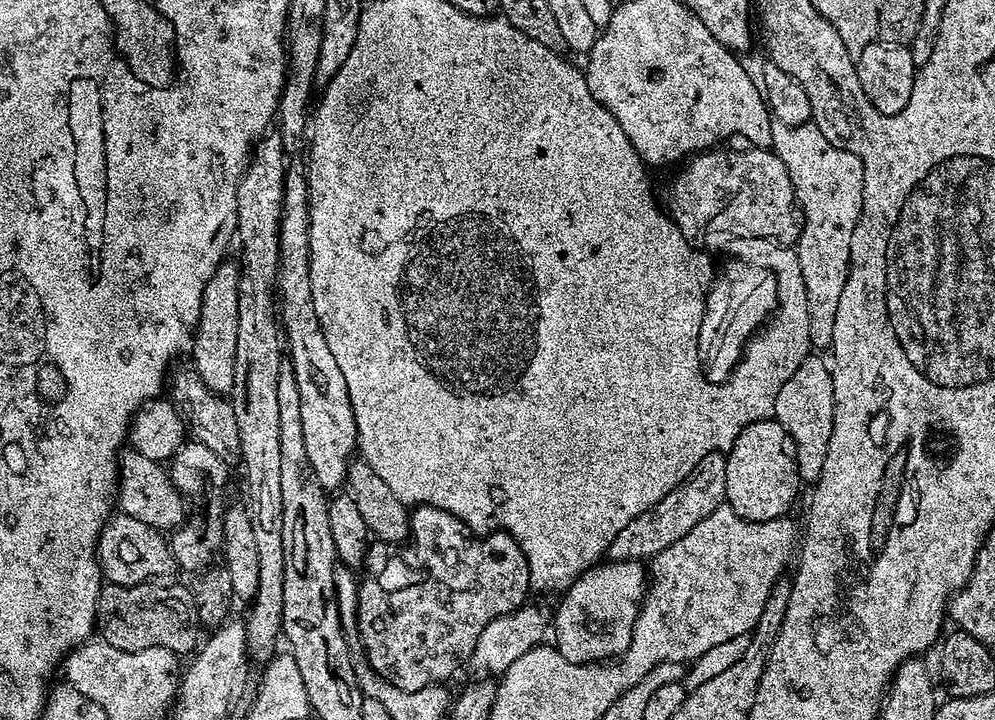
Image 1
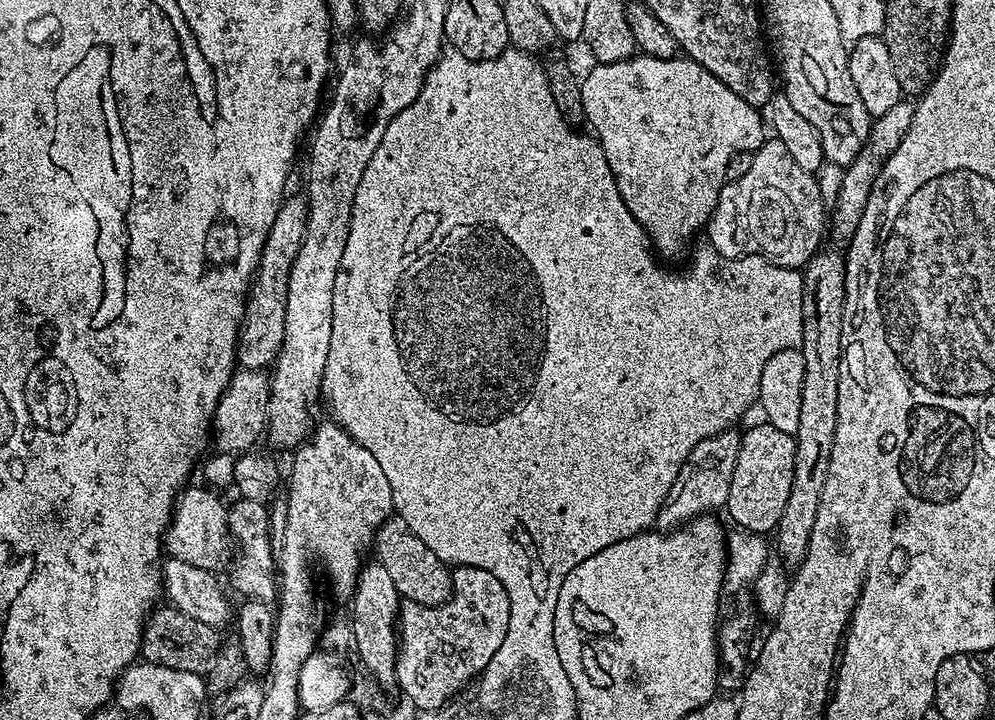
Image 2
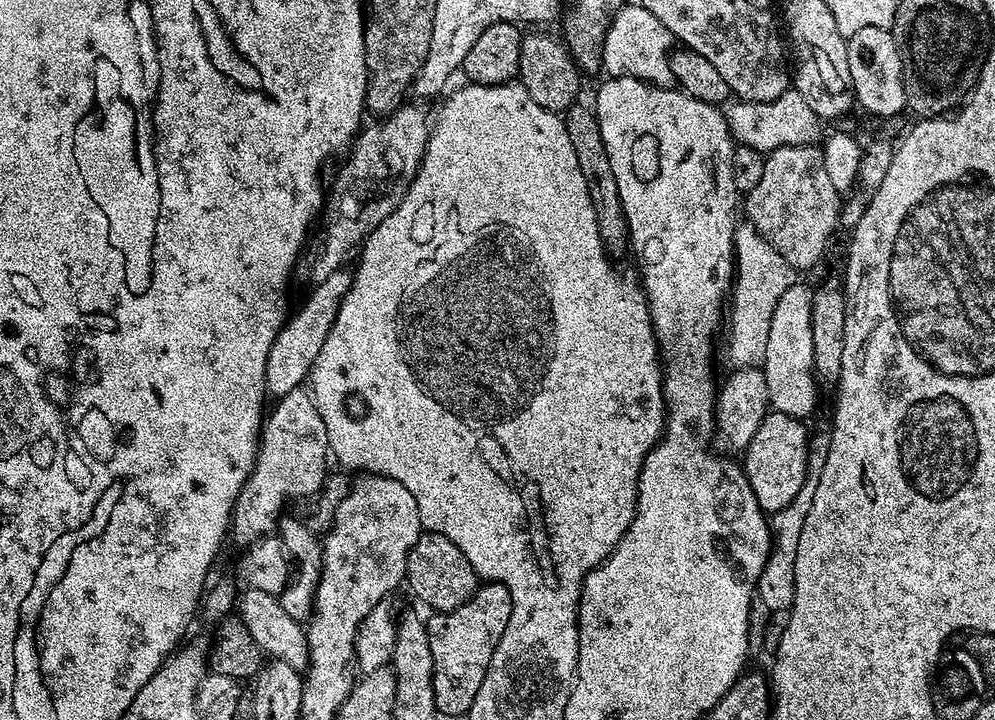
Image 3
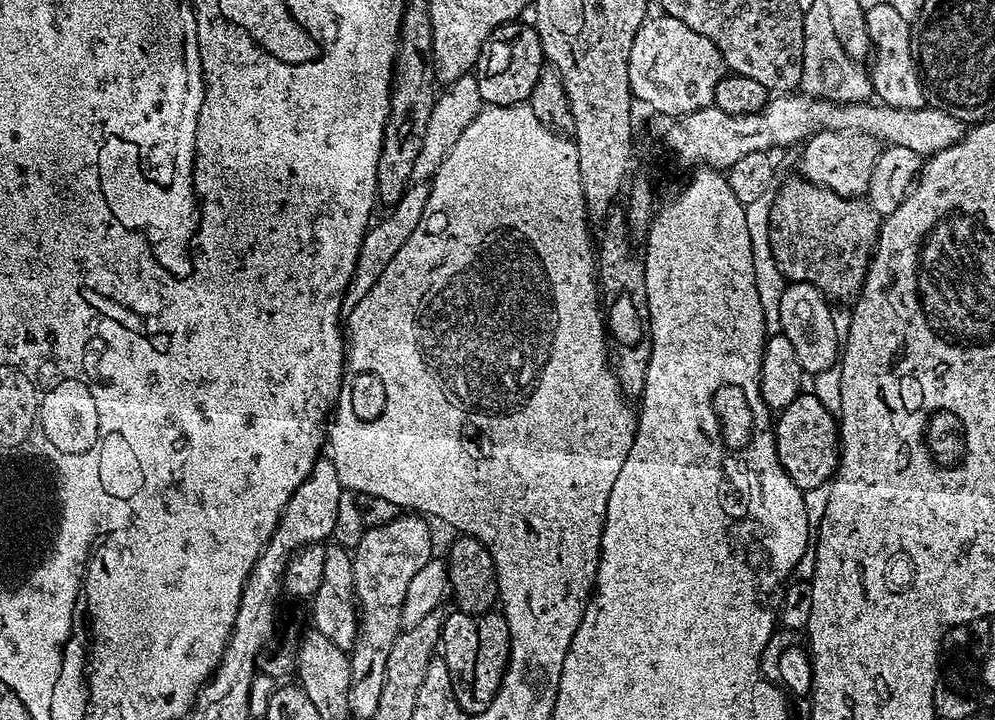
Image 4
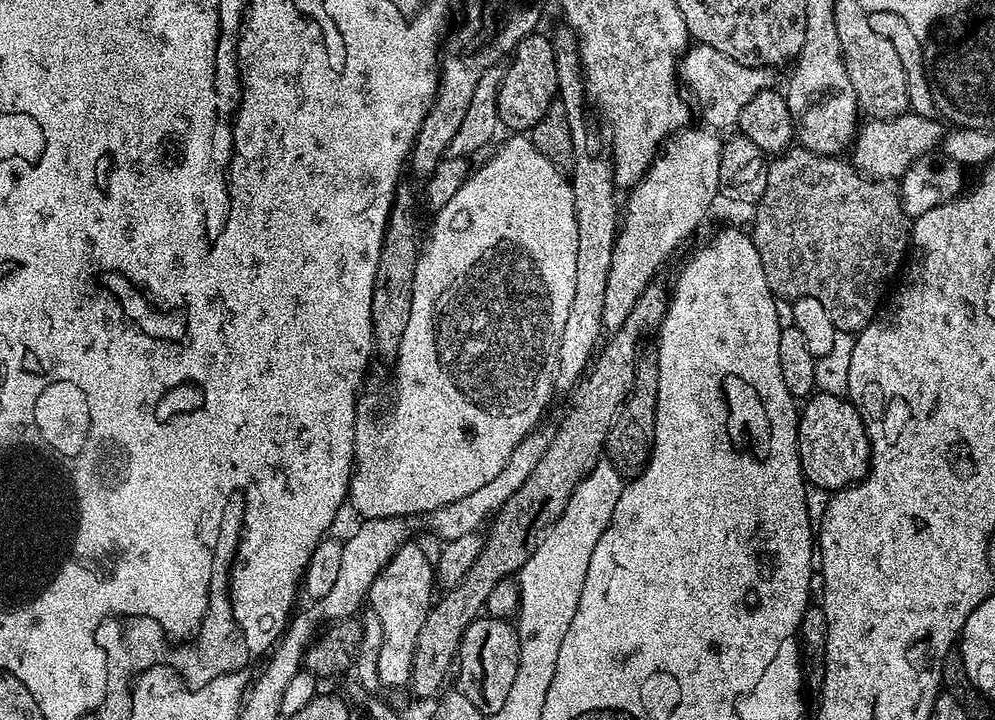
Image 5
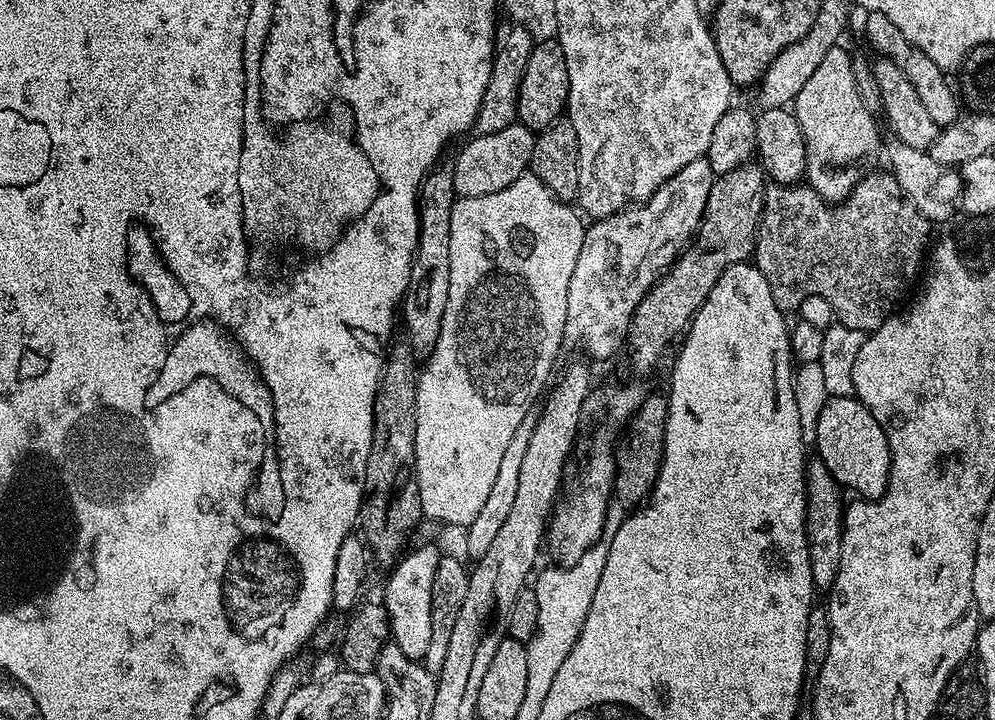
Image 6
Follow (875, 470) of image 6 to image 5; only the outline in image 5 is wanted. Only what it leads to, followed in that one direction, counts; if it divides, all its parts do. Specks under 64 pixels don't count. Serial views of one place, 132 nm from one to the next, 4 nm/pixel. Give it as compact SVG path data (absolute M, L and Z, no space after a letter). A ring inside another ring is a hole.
M819 391L803 401L798 412L798 454L805 481L812 488L839 490L858 484L868 474L872 447L866 434L864 419L851 400Z

